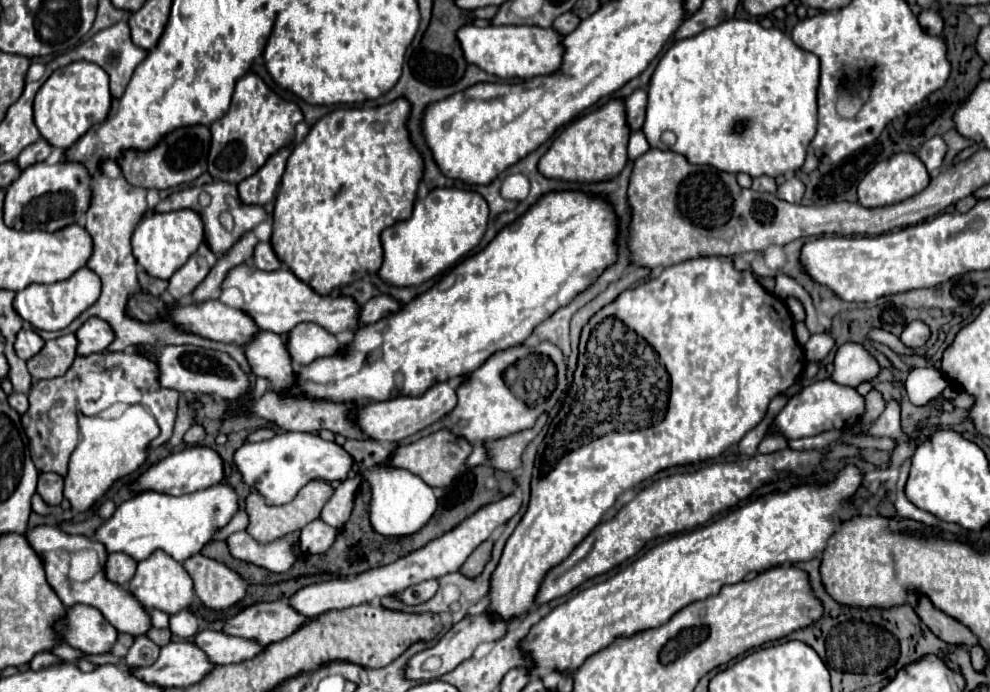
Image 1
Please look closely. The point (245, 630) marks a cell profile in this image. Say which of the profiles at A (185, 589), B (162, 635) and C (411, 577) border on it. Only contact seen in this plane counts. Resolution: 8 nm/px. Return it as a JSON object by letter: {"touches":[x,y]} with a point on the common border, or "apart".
{"A":"apart","B":"apart","C":{"touches":[296,611]}}

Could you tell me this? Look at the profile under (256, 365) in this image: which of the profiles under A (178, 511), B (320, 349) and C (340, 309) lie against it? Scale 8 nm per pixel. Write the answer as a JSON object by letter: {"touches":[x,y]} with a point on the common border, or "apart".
{"A":"apart","B":{"touches":[288,353]},"C":{"touches":[271,331]}}

